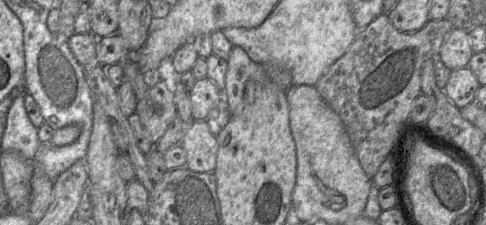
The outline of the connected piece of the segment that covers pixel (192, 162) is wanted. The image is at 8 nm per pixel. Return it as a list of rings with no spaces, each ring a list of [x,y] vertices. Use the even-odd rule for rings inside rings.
[[[193,120],[180,145],[186,153],[186,167],[194,172],[214,172],[217,140],[206,120]]]

